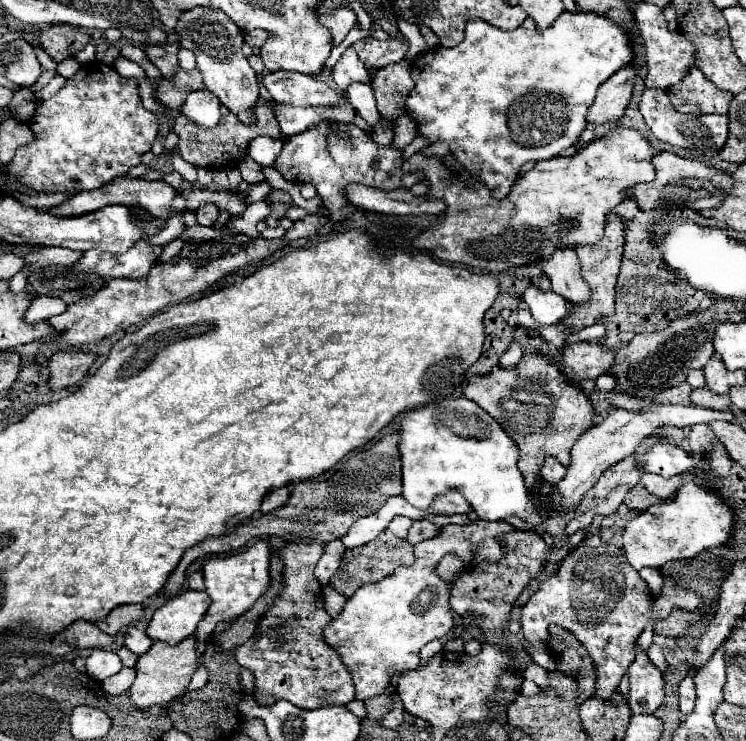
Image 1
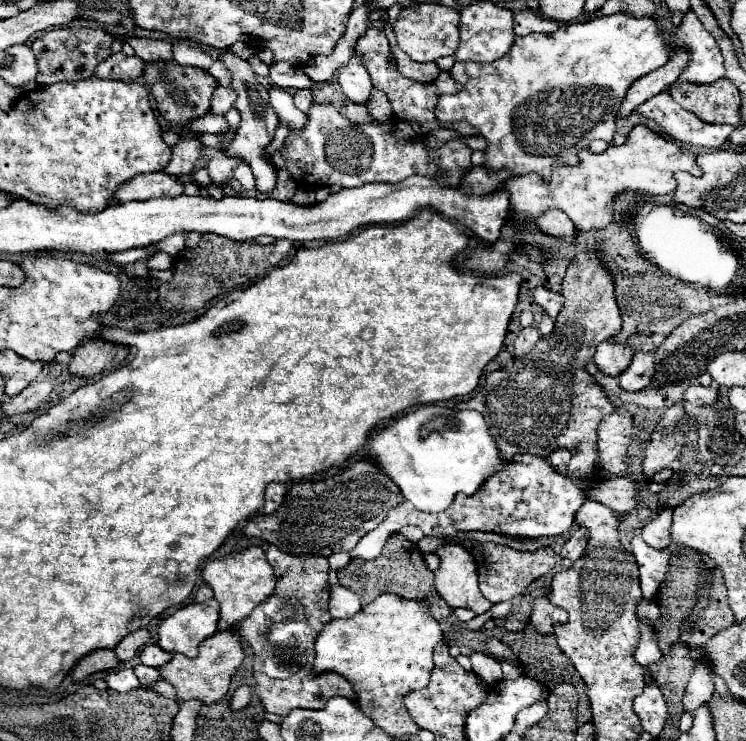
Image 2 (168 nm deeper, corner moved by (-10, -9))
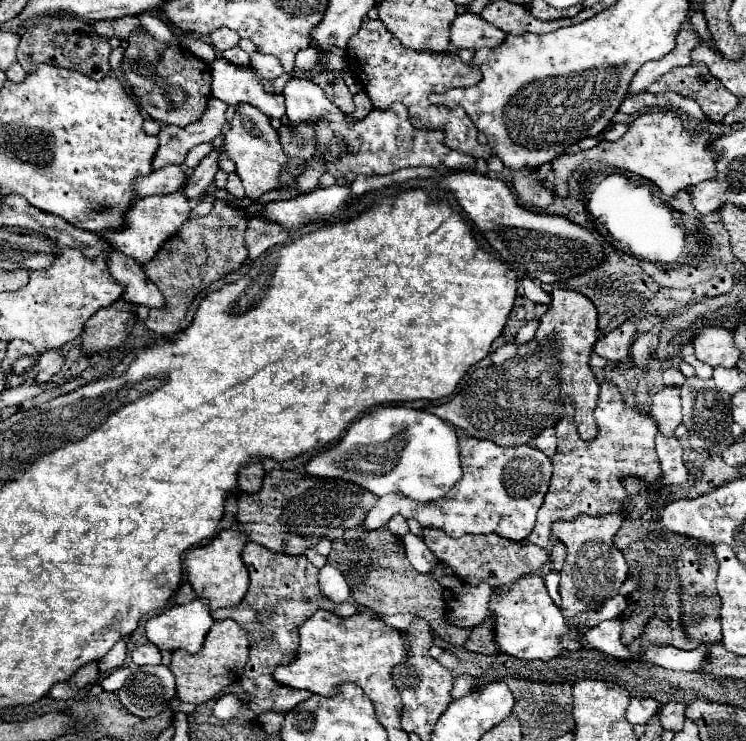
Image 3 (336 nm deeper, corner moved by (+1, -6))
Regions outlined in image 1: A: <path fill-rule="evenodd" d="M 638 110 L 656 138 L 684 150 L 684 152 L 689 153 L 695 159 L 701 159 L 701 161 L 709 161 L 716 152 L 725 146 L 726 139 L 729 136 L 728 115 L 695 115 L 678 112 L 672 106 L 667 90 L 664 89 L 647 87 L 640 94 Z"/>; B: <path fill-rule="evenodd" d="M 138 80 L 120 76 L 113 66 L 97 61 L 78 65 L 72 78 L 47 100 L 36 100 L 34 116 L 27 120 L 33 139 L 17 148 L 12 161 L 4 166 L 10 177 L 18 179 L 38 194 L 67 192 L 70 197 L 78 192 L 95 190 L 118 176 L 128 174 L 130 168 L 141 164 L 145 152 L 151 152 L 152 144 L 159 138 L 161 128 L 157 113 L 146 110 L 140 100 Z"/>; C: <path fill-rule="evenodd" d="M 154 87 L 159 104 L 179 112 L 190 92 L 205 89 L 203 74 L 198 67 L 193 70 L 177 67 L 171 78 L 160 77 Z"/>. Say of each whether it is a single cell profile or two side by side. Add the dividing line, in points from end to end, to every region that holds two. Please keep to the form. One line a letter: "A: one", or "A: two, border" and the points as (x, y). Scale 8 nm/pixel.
A: one
B: one
C: one

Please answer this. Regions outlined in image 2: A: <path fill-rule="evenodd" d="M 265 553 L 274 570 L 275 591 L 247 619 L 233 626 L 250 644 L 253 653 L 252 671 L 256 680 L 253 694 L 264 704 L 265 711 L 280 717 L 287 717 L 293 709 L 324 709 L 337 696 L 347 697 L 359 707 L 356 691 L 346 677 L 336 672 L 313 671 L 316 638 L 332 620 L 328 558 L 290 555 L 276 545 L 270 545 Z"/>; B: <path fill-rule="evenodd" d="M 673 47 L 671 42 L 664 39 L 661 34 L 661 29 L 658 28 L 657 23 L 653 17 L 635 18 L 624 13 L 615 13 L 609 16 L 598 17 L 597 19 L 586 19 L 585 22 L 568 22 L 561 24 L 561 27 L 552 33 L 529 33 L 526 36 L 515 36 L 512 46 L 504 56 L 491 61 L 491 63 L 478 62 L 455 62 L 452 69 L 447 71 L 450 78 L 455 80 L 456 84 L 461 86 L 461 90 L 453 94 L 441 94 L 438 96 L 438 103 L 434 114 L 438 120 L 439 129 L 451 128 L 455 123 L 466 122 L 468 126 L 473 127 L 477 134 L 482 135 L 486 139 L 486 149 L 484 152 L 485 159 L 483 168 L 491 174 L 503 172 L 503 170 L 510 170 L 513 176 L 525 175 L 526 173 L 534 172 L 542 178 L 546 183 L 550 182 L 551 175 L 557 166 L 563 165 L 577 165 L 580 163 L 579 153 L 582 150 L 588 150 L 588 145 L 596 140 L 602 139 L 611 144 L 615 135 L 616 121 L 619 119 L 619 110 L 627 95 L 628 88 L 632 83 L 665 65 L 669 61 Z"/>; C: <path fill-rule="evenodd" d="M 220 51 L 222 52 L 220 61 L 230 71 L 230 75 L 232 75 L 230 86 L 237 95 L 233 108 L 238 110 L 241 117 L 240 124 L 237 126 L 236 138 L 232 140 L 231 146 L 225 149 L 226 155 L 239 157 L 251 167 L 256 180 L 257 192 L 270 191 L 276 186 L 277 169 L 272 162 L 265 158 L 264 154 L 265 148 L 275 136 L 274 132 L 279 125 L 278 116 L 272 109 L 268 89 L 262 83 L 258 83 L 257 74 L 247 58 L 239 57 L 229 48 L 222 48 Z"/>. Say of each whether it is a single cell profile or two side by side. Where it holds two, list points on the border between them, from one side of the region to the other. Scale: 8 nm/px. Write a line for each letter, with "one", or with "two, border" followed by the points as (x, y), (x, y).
A: one
B: one
C: one

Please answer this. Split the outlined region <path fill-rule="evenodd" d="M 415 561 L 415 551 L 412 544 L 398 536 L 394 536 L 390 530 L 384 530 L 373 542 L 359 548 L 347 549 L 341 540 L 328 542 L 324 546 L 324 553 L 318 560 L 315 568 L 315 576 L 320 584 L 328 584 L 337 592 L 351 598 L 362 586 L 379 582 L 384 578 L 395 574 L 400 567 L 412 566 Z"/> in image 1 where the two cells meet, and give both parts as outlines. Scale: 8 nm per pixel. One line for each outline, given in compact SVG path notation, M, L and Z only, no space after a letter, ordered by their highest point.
M387 529L366 546L347 549L342 555L338 570L330 578L330 585L345 598L351 598L358 588L379 582L395 574L397 568L412 566L414 561L415 551L413 551L412 544L409 544L405 539L394 536Z
M334 540L325 544L324 553L322 553L315 568L315 576L320 584L330 583L330 578L338 570L342 555L346 550L347 548L341 540Z

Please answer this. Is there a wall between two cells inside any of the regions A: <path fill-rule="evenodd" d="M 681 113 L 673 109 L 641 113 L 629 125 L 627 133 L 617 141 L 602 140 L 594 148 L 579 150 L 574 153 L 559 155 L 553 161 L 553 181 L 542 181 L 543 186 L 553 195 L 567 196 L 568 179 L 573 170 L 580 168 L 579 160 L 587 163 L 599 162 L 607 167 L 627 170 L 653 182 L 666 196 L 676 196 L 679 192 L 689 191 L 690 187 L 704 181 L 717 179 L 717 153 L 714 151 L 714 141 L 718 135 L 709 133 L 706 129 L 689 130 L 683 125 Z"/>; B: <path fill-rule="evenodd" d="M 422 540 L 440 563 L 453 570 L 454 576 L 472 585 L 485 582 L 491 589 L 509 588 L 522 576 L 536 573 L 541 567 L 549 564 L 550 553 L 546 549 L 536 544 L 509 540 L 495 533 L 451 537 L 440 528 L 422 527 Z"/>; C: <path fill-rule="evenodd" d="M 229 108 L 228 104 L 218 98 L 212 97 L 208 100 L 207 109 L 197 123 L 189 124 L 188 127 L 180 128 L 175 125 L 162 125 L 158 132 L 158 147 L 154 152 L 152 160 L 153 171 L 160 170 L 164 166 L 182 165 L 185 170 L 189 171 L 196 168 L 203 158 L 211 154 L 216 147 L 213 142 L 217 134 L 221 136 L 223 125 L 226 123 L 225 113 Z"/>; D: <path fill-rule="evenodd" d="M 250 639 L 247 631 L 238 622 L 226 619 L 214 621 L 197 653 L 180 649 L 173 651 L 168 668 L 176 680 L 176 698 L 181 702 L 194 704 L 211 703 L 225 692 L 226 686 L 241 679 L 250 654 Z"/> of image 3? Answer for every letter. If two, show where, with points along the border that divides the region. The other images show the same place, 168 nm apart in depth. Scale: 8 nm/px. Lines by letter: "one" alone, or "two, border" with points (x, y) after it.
A: one
B: one
C: two, border (212, 143), (203, 142), (195, 145), (184, 157), (183, 165)
D: one

